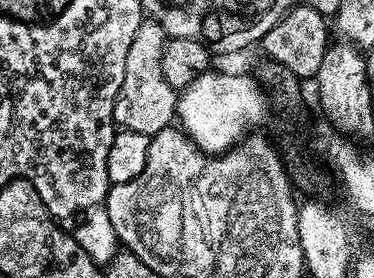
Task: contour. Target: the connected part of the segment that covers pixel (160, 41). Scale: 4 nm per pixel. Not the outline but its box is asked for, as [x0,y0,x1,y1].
[113,19,178,138]

